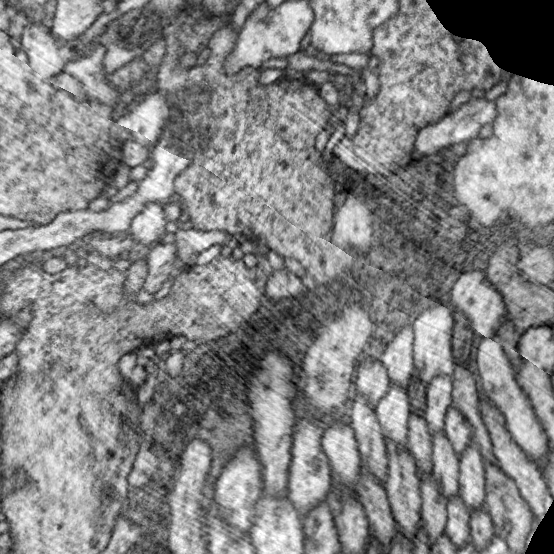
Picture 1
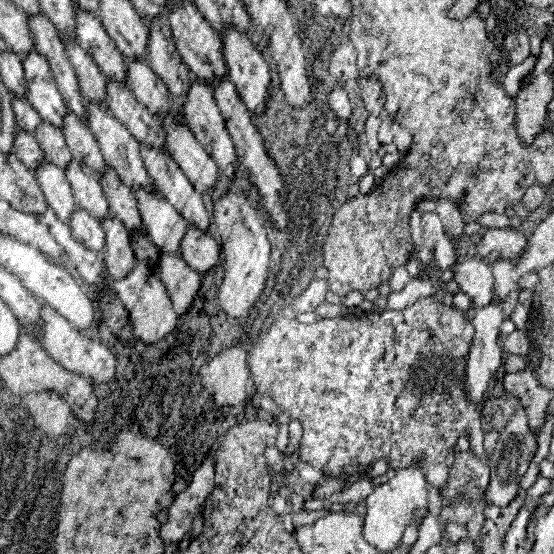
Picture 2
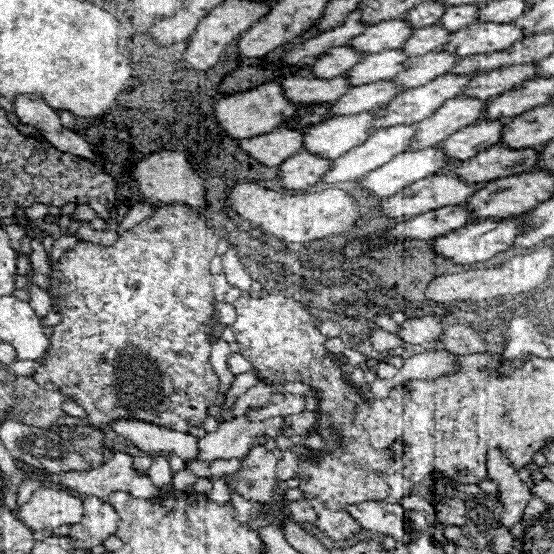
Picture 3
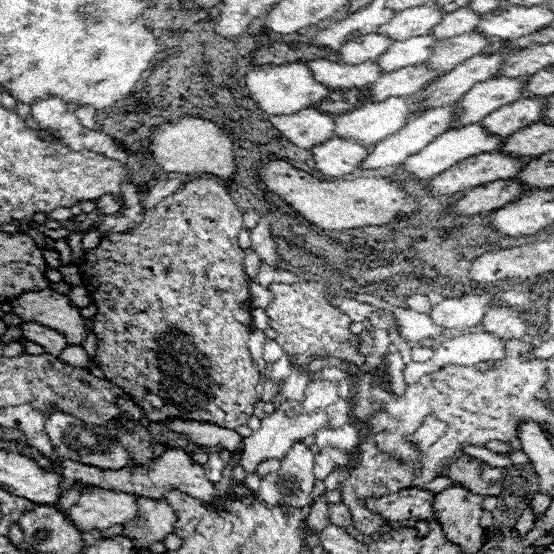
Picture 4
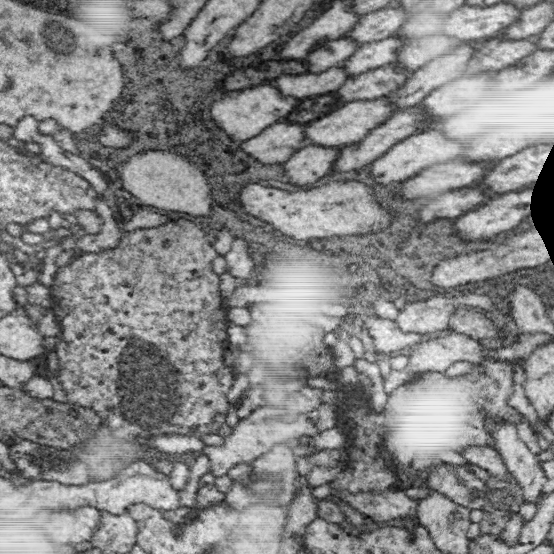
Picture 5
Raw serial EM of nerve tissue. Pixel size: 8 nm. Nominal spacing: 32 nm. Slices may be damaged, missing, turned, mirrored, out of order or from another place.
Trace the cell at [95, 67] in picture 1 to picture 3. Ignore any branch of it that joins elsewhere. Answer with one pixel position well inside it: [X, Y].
[117, 474]

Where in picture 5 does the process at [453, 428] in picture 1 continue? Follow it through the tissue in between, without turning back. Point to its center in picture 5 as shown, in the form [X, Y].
[335, 53]

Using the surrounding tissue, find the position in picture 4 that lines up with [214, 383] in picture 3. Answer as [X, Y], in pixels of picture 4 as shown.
[253, 377]

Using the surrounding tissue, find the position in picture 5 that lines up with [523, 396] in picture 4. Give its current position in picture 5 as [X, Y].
[498, 400]

